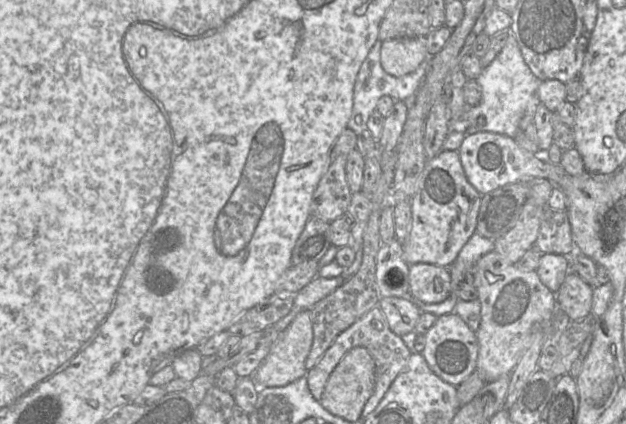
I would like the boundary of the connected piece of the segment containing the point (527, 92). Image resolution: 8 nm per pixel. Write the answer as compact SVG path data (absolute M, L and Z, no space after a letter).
M510 33L507 42L496 58L483 69L476 82L481 87L482 98L477 106L466 104L460 119L449 119L449 130L465 132L477 126L477 118L482 116L486 122L482 129L486 132L498 133L514 138L520 121L526 115L534 115L540 103L537 89L540 80L526 64L515 36Z

